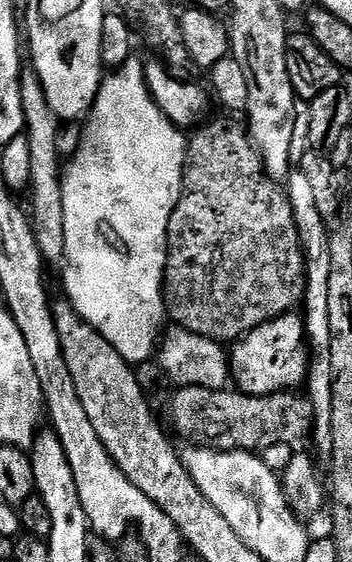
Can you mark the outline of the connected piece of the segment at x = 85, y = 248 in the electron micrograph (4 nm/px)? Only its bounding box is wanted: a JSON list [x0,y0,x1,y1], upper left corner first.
[62,60,188,364]

